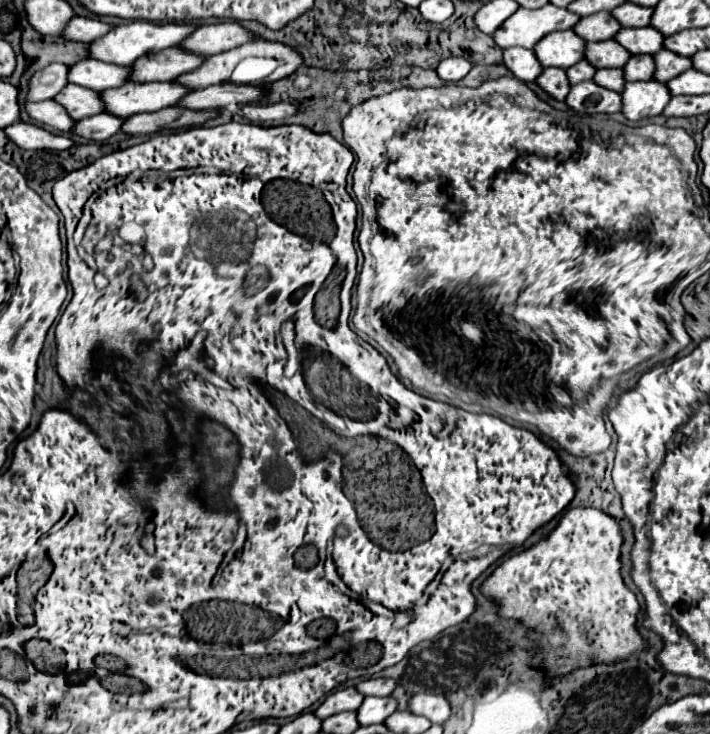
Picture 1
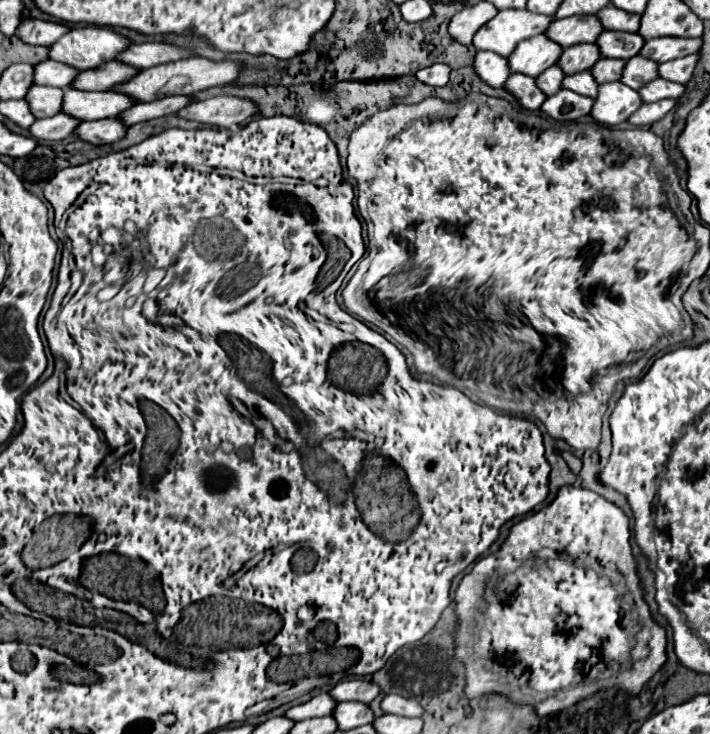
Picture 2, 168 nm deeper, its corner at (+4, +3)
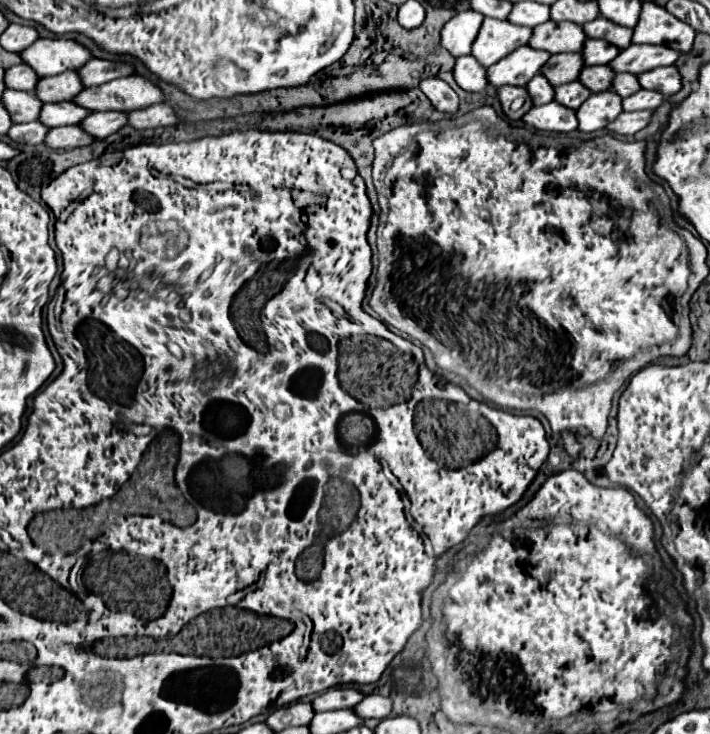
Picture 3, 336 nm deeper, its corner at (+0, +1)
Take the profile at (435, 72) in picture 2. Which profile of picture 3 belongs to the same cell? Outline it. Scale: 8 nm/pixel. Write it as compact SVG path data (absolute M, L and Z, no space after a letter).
M428 77L420 81L420 89L422 93L432 101L432 105L438 111L444 113L454 113L458 109L458 95L454 93L454 89L442 81L440 77Z

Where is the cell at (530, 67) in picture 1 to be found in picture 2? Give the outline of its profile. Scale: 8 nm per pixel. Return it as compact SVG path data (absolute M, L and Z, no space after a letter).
M476 51L472 67L474 73L490 87L502 87L504 81L510 77L506 59L492 51Z

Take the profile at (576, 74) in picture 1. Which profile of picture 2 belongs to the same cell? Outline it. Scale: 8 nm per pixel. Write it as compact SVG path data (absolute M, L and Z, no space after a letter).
M552 65L550 69L546 69L544 73L540 73L536 77L536 85L540 87L540 91L544 95L554 95L560 91L560 81L564 79L564 73L560 73L558 65Z

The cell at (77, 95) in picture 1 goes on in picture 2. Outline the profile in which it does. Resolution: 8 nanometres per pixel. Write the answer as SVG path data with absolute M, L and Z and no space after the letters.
M32 85L26 93L26 103L30 107L30 113L36 119L42 117L52 117L56 113L60 113L60 101L62 101L62 91L56 87L38 87Z

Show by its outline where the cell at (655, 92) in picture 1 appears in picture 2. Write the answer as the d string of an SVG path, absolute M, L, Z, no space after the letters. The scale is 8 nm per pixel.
M620 81L604 83L598 87L598 97L594 99L590 117L600 125L618 125L624 123L640 103L638 91L620 85Z

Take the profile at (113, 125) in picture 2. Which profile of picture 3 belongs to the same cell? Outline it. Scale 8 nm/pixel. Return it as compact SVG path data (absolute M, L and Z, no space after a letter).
M66 125L66 127L54 127L50 129L46 137L46 145L52 149L72 149L72 147L88 147L88 143L94 143L92 135L88 135L78 125Z

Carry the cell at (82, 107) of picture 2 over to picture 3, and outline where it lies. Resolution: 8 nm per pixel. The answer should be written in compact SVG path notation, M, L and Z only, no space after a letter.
M46 103L40 113L40 121L48 127L60 127L60 125L76 125L84 121L92 111L86 107L80 107L76 103Z

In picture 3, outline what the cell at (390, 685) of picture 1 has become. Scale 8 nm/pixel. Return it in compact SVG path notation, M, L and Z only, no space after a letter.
M332 687L326 693L318 695L312 705L314 711L330 711L330 709L346 709L346 707L356 707L366 695L358 689L352 687Z

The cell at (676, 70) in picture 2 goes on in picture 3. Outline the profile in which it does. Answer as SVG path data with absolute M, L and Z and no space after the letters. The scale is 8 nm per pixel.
M676 65L646 71L638 81L644 89L654 89L664 95L674 95L676 91L680 91L680 71L676 71Z

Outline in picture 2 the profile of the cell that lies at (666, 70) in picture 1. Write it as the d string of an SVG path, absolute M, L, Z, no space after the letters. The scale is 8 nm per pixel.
M636 55L626 61L626 67L620 77L620 81L630 89L640 89L652 79L656 79L656 63L644 61L642 57L636 57Z

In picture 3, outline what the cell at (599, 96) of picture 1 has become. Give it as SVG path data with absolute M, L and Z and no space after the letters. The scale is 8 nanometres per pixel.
M546 103L540 107L532 107L522 121L526 125L532 125L536 129L544 129L544 131L558 131L558 133L568 133L574 131L578 127L576 123L576 111L572 111L570 107L564 107L560 103Z

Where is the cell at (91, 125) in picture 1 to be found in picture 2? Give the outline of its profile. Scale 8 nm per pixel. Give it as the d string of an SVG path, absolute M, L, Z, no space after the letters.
M58 113L54 117L34 121L28 127L28 131L30 131L30 137L38 141L60 141L60 139L70 139L72 129L76 125L78 121L74 117L64 117L64 113Z

